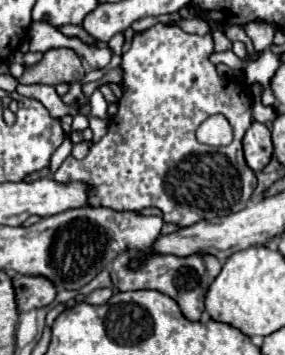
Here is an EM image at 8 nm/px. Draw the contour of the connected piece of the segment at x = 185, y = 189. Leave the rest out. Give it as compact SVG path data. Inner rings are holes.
M154 24L150 26L148 30L142 30L142 32L134 32L134 38L132 38L132 44L130 44L130 50L122 54L122 62L120 62L120 68L122 68L122 96L118 100L118 114L110 120L110 126L108 126L108 134L96 142L90 152L84 156L84 158L74 158L74 156L68 156L64 160L64 164L58 168L58 172L54 174L54 180L58 184L70 184L70 182L82 182L88 190L88 206L92 208L100 208L100 206L106 206L110 210L116 210L116 212L140 212L142 208L148 208L148 206L154 206L154 208L160 208L162 210L162 218L164 222L168 224L176 224L176 226L192 226L194 222L200 222L202 218L216 218L216 216L226 216L226 214L234 214L242 208L246 208L248 200L250 200L250 194L254 192L256 188L256 176L254 172L246 166L244 162L244 156L242 156L242 136L244 132L250 128L252 124L252 94L250 90L236 82L236 80L226 80L226 78L220 78L216 72L214 72L214 64L208 60L212 52L212 38L210 34L206 36L196 36L196 34L186 34L182 28L178 26L166 26L166 24ZM212 114L222 114L226 116L226 120L230 122L230 126L234 128L234 140L232 144L228 146L208 146L208 144L200 144L198 138L196 138L196 130L198 126L210 118Z

